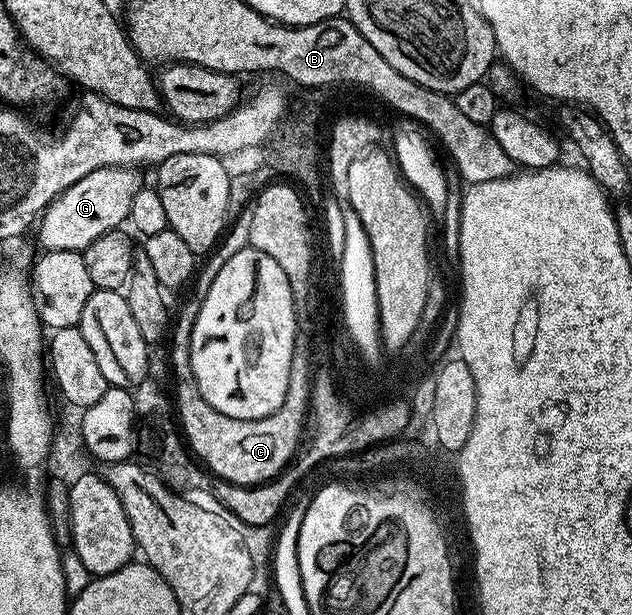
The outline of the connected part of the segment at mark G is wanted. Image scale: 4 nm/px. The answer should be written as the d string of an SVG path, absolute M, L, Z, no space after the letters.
M103 167L86 173L82 181L74 181L48 204L38 220L40 243L44 251L83 251L107 231L123 228L128 223L130 205L139 193L141 172L135 167Z

